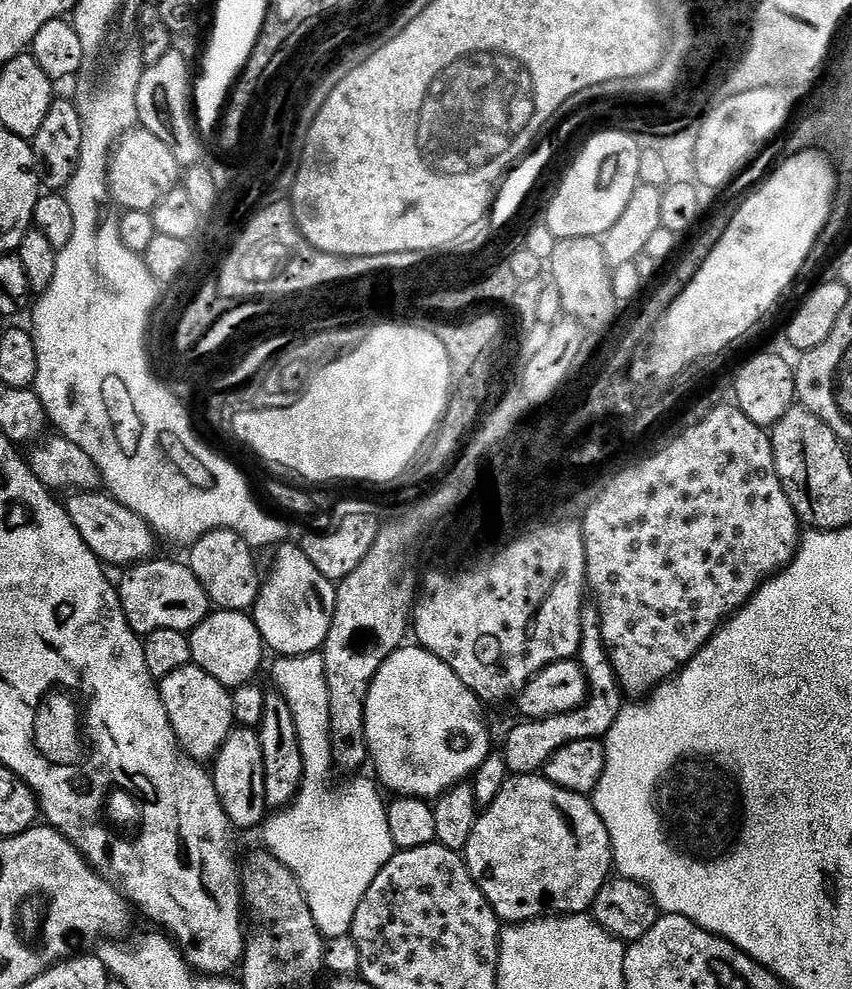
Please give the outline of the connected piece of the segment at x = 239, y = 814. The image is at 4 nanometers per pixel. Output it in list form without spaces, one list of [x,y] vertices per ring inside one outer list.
[[[237,727],[228,735],[228,741],[220,748],[214,760],[215,764],[214,779],[218,790],[218,798],[226,810],[229,820],[237,829],[252,828],[255,824],[257,826],[263,825],[266,820],[264,812],[269,811],[269,806],[268,800],[264,797],[264,755],[262,754],[259,735],[253,729]]]

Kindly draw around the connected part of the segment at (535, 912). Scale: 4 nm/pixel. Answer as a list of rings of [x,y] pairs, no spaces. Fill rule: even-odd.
[[[520,774],[505,779],[500,793],[487,805],[485,812],[488,813],[477,819],[462,855],[476,885],[484,891],[501,921],[513,925],[549,914],[584,914],[597,903],[595,900],[608,875],[614,872],[612,839],[606,830],[606,822],[602,822],[587,795],[568,792],[546,778],[539,780],[536,774]]]

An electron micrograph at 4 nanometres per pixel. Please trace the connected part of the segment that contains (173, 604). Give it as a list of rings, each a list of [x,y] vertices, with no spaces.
[[[149,558],[137,562],[118,580],[122,610],[137,634],[154,630],[178,630],[188,634],[201,624],[209,614],[210,601],[202,582],[192,573],[187,563],[175,564],[172,560]]]

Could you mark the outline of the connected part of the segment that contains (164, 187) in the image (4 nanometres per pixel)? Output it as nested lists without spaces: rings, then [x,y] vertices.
[[[137,127],[126,133],[117,143],[108,166],[108,190],[111,199],[128,212],[142,211],[151,213],[177,188],[182,180],[182,169],[178,158],[174,158],[172,147],[154,131]]]

